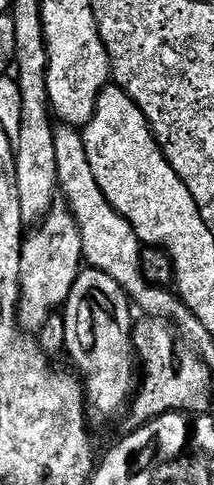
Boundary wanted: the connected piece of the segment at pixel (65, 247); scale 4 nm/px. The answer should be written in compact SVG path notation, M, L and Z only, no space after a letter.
M53 207L44 220L24 238L21 247L21 301L18 303L17 323L26 334L37 335L49 321L53 309L60 310L75 287L75 279L81 274L83 245L77 220L68 208Z

